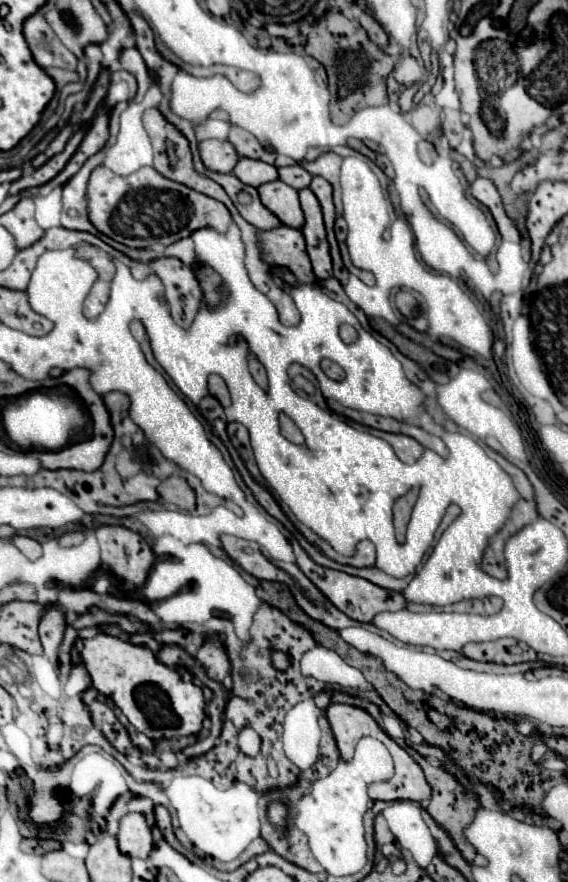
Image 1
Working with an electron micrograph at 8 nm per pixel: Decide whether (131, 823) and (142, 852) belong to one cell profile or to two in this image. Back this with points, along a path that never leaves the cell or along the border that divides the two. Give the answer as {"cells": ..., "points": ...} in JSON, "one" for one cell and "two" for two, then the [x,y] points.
{"cells":"one","points":[[138,838]]}

